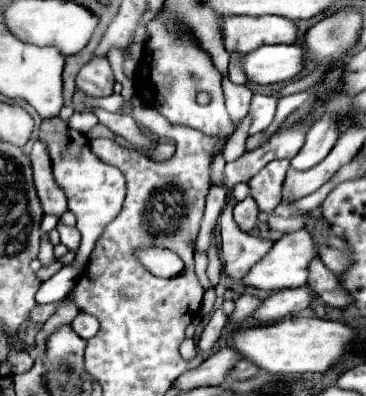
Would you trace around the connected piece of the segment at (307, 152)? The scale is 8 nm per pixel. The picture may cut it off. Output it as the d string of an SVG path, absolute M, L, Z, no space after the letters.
M323 117L323 121L315 123L309 133L307 133L307 141L301 147L301 151L291 159L291 167L297 171L307 171L311 167L315 167L317 163L321 163L327 153L333 149L335 141L339 139L339 129L333 117Z

